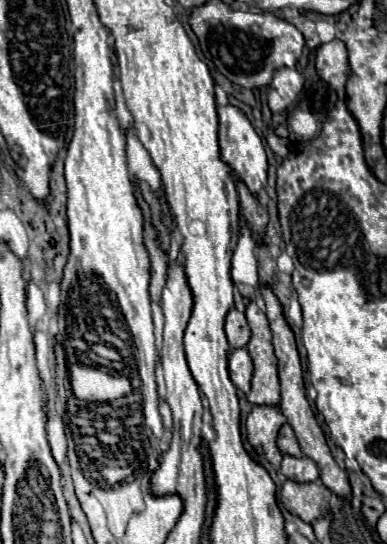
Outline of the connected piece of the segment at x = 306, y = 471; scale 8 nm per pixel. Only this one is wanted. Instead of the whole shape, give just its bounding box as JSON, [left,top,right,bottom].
[282,455,318,483]

